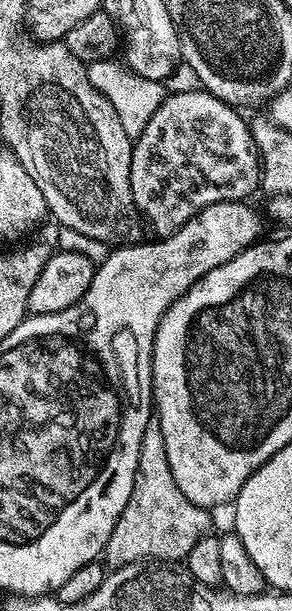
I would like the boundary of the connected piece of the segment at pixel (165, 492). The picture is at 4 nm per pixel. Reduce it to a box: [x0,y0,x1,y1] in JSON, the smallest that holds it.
[105,418,211,570]

